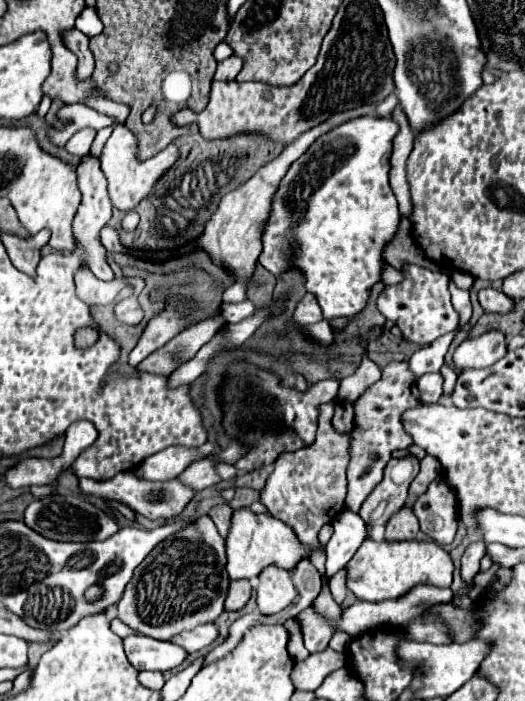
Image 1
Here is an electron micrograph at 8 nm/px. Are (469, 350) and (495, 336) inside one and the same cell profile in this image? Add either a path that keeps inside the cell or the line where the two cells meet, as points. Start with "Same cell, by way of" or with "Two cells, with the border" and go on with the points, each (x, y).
Same cell, by way of (484, 346)

